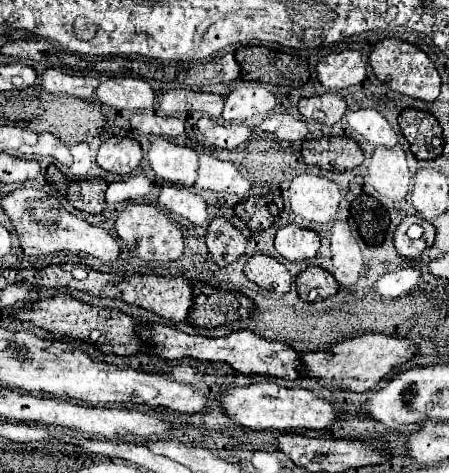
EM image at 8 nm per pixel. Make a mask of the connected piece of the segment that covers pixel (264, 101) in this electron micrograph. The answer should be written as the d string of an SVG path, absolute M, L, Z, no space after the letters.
M253 83L231 91L225 97L225 109L221 117L225 121L245 121L253 115L267 115L275 109L277 97L267 85Z

